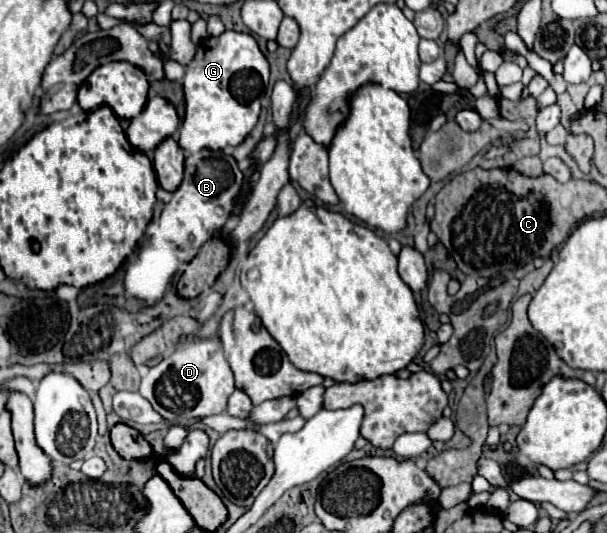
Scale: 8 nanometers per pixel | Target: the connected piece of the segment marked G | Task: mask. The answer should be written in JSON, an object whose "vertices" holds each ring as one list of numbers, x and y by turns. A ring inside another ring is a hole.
{"vertices":[[225,30,221,36,201,42,183,78,185,118,181,124,179,146,187,152,239,146,257,124,261,94,267,84,269,64,253,36]]}

